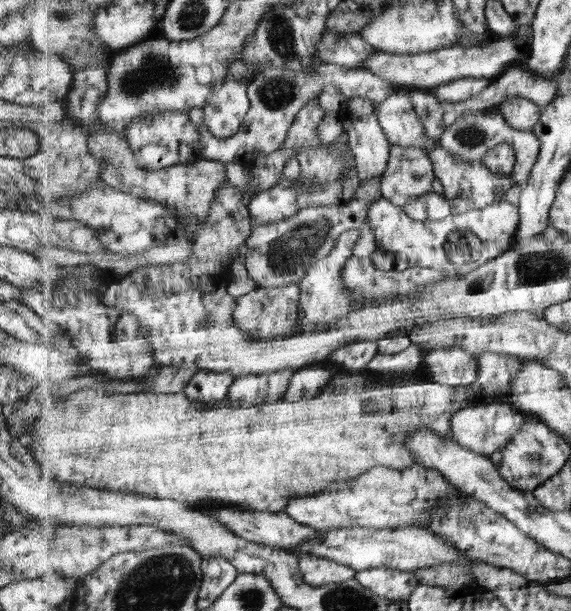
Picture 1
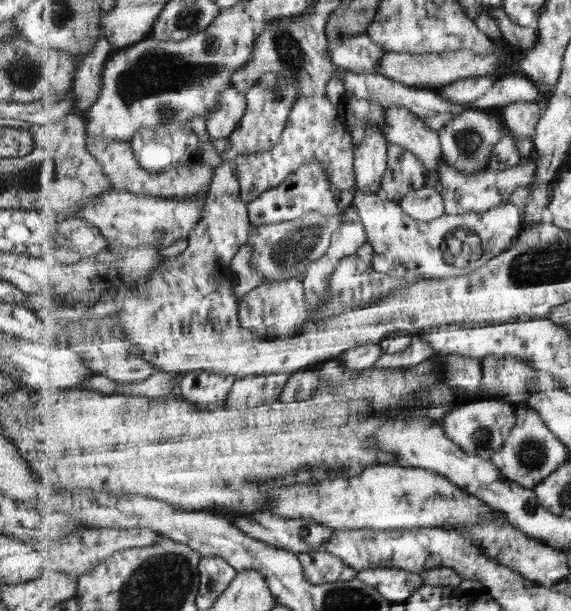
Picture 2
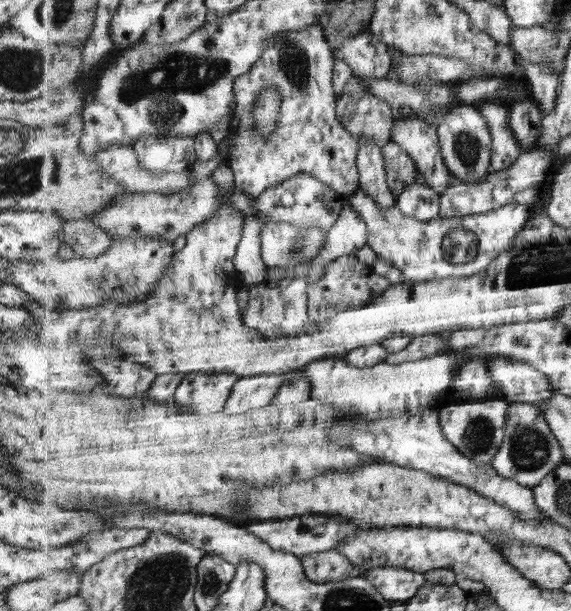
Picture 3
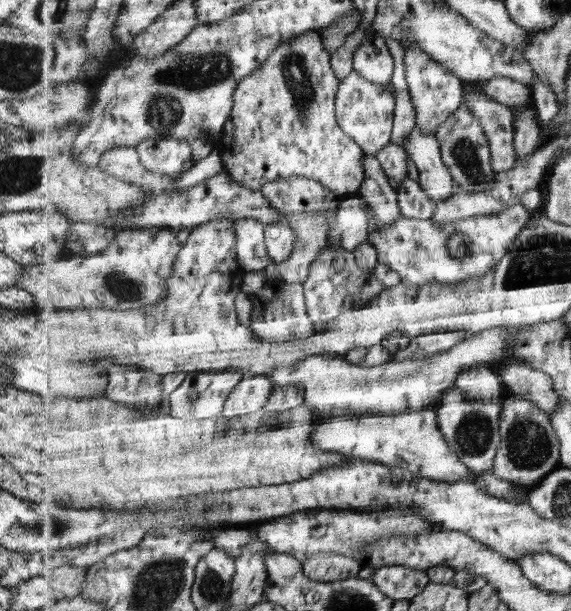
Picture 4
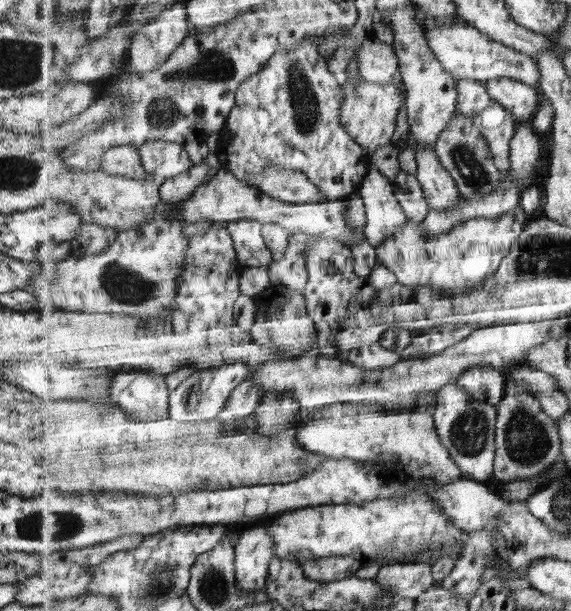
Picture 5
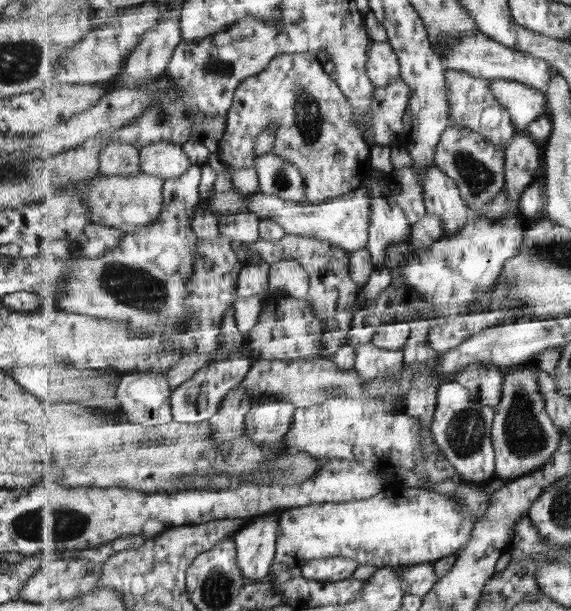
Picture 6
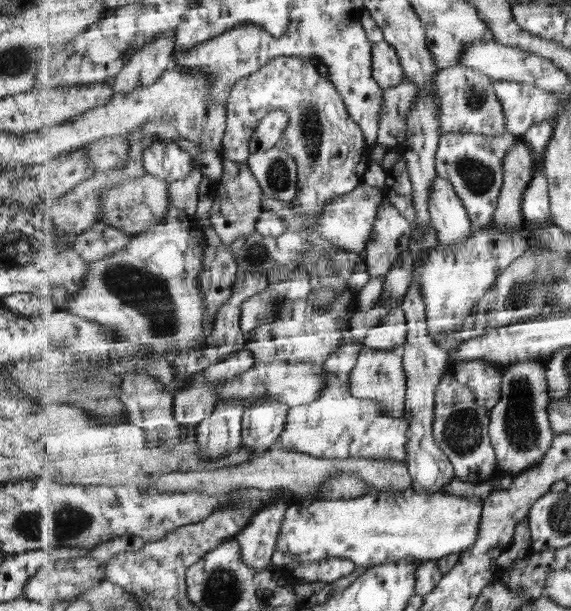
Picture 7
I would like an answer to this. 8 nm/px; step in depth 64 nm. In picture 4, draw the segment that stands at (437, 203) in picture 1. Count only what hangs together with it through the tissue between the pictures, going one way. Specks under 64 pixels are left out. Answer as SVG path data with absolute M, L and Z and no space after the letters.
M405 178L399 188L398 200L403 217L410 219L429 220L437 210L437 201L431 198L421 183L411 178Z

